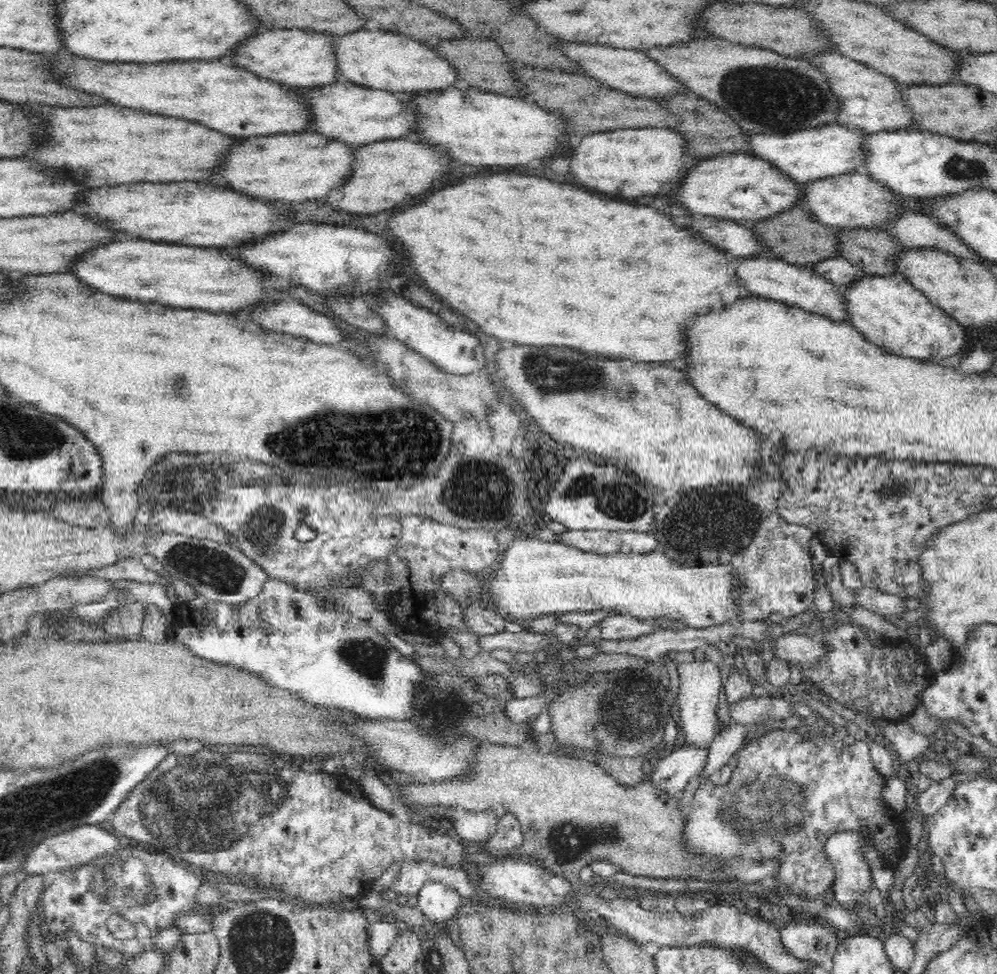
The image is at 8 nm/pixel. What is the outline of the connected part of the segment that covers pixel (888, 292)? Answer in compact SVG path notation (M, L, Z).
M866 275L844 292L848 299L849 322L868 342L885 347L892 354L941 364L955 360L958 352L968 346L966 333L970 329L932 304L902 275Z

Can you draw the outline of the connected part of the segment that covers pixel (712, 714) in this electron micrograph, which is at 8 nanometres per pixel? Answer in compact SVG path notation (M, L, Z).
M705 658L702 662L694 660L689 663L678 663L677 672L681 678L679 695L676 700L680 707L680 725L684 734L685 746L708 747L717 736L716 706L722 692L722 670L720 664Z

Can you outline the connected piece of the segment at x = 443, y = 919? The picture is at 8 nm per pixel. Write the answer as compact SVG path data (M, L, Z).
M428 880L417 896L417 907L428 919L443 927L454 922L459 908L465 903L463 896L451 886Z

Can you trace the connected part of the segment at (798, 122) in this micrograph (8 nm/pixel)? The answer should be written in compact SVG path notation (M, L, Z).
M712 37L688 44L654 47L645 53L657 60L670 74L677 76L681 82L685 82L689 90L723 108L744 130L754 135L787 135L835 124L843 107L843 101L833 92L829 78L815 64L807 59L792 58L767 48L734 44Z

